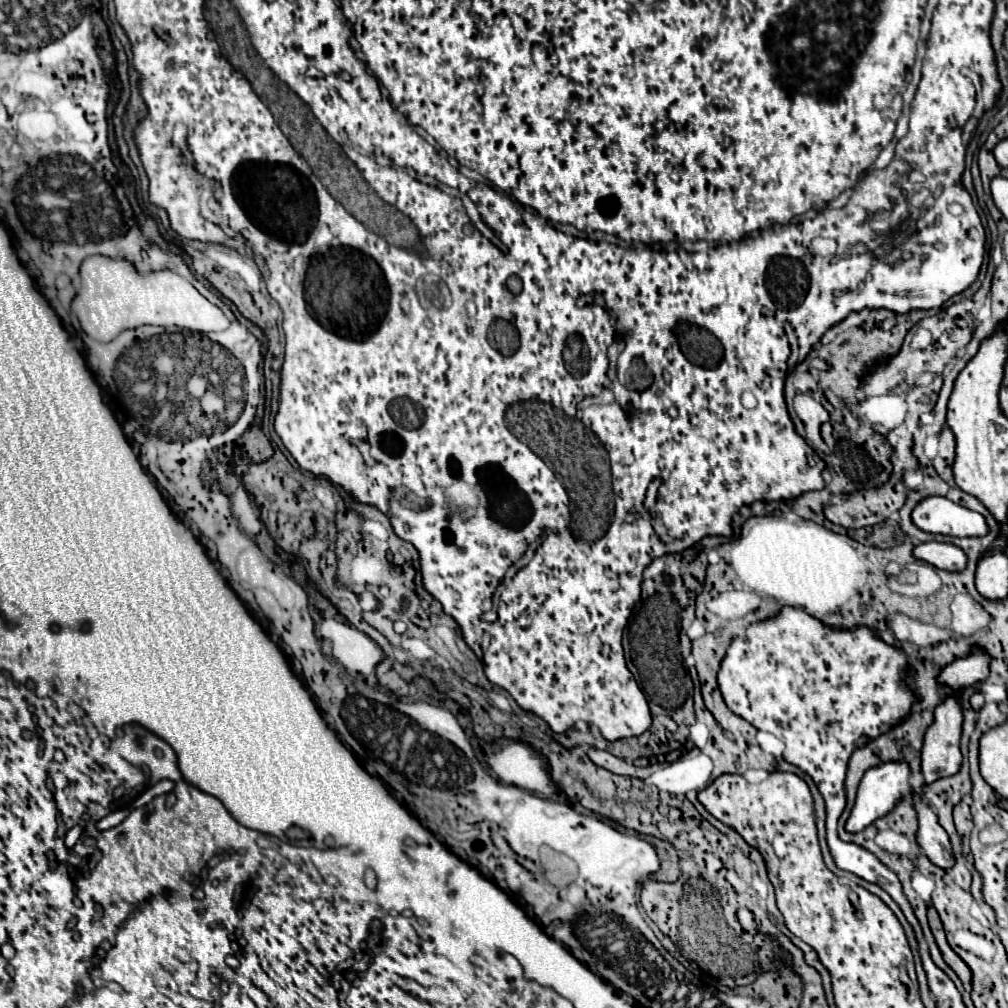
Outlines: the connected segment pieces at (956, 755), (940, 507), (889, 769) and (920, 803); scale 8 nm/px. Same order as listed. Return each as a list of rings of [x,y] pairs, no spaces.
[[[947,698],[939,708],[935,708],[935,722],[925,734],[923,744],[923,782],[931,784],[939,778],[947,778],[961,768],[961,704],[959,700]]]
[[[929,496],[921,500],[913,514],[913,522],[931,534],[945,534],[945,536],[985,536],[989,532],[987,520],[983,514],[963,508],[947,498]]]
[[[883,762],[871,770],[865,772],[859,788],[857,788],[857,798],[855,798],[855,806],[851,810],[851,816],[845,824],[845,828],[849,832],[861,832],[865,826],[873,824],[877,818],[885,816],[887,812],[891,812],[891,808],[907,794],[911,794],[913,788],[909,784],[909,766],[903,762]]]
[[[915,792],[915,810],[919,814],[919,832],[917,844],[925,852],[925,856],[939,868],[953,868],[955,858],[951,852],[951,842],[943,826],[939,824],[937,814],[925,802],[923,792]]]

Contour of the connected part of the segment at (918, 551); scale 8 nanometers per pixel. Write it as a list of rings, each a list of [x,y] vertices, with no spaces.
[[[925,542],[913,548],[915,558],[933,564],[939,570],[949,570],[949,572],[961,572],[967,568],[967,554],[947,542]]]

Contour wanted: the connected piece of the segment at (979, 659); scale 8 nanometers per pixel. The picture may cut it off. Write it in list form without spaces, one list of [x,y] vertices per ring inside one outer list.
[[[979,648],[975,656],[967,656],[963,660],[955,660],[949,664],[941,674],[939,680],[943,684],[951,684],[951,688],[963,688],[963,686],[973,686],[977,682],[983,682],[987,678],[987,652]]]

